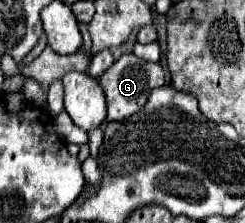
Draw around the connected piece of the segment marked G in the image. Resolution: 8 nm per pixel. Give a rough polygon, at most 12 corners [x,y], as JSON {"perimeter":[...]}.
{"perimeter":[[123,54],[99,78],[107,120],[125,120],[165,84],[161,64]]}

